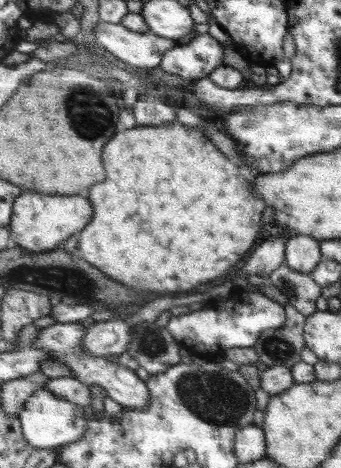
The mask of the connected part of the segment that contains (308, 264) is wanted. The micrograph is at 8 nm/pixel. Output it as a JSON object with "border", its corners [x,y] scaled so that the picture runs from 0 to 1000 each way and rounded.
{"border":[[[845,504],[833,564],[871,581],[912,585],[944,558],[938,517],[915,504]]]}

